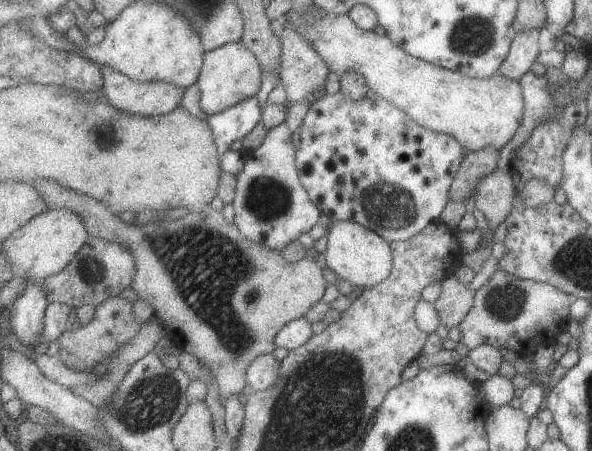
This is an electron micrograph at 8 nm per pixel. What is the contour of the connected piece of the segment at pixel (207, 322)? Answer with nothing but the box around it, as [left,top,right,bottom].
[34,179,330,403]

